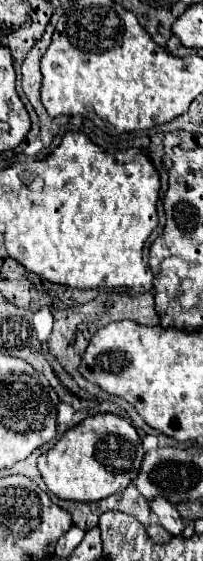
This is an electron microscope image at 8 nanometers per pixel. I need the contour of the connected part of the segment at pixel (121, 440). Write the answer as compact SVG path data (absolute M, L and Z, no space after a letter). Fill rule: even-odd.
M102 413L68 429L52 449L40 455L38 469L56 497L70 501L100 501L134 483L144 453L138 431L126 419L114 413Z

